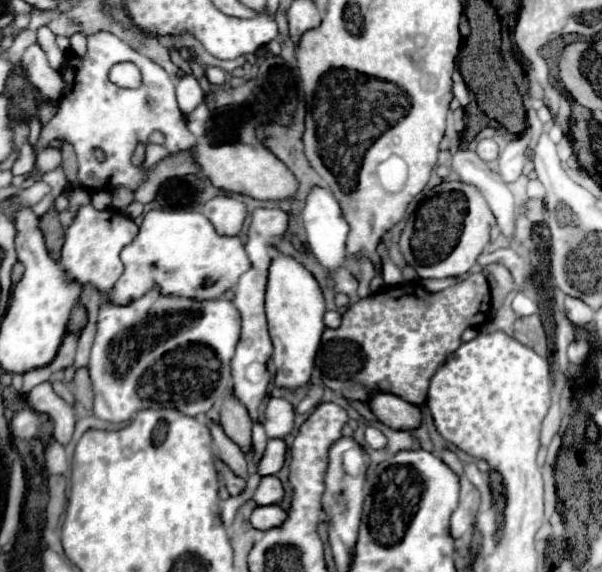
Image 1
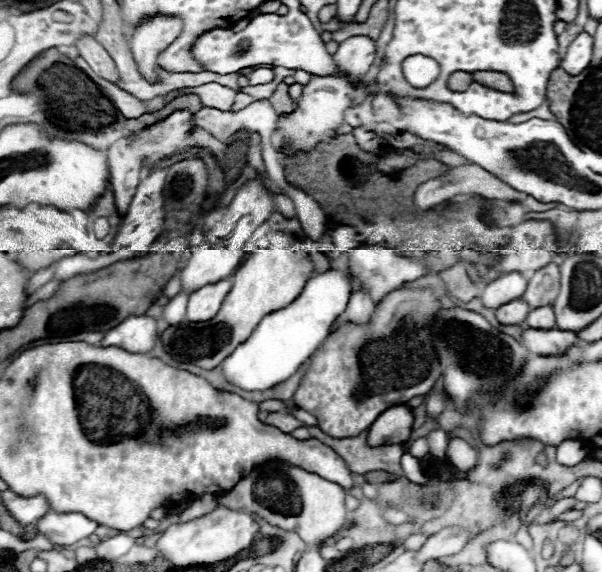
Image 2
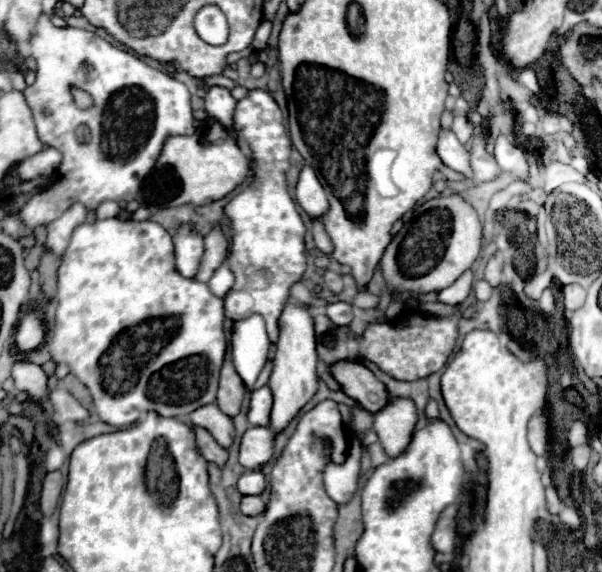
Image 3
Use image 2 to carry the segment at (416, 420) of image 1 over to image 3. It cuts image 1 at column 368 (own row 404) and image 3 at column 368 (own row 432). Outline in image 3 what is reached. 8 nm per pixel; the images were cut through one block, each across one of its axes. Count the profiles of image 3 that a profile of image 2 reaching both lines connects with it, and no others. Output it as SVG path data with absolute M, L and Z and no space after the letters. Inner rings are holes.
M336 362L336 366L328 366L334 380L342 386L342 390L360 402L368 412L376 414L388 402L388 392L380 380L362 364L362 362Z

